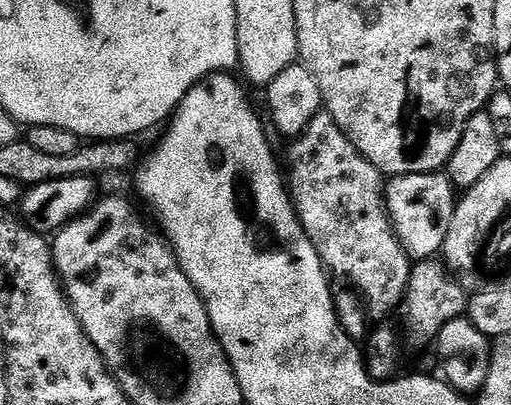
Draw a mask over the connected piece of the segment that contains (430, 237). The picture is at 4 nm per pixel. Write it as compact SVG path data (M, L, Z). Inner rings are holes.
M442 173L401 174L390 179L387 186L387 214L402 249L412 259L429 260L443 249L447 225L454 214L457 196ZM395 225L395 226L394 226Z

